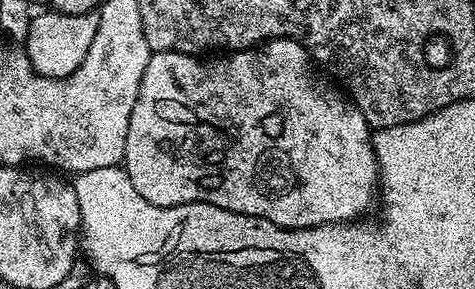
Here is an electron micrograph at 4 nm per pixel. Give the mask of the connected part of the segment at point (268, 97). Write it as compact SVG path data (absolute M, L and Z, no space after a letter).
M286 37L208 59L192 53L153 53L131 111L123 168L135 191L155 207L211 203L262 217L284 229L358 220L368 214L365 212L379 189L377 156L367 119L318 68L309 52Z

